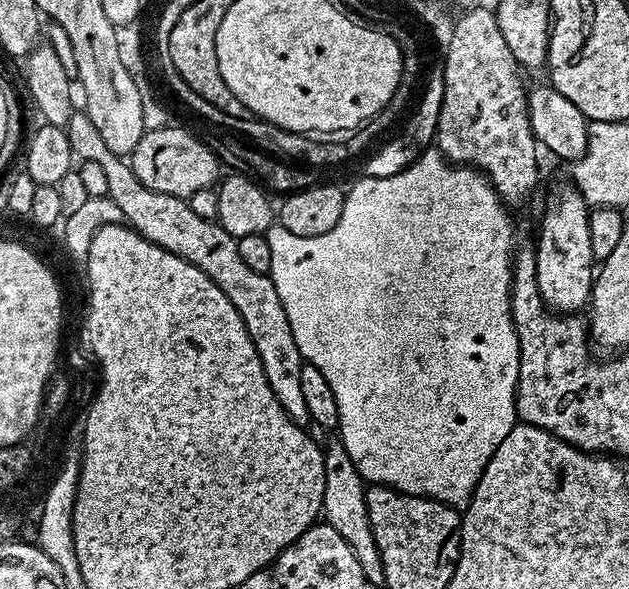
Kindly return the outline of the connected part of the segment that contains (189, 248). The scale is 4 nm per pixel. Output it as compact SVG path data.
M72 110L65 130L72 153L79 154L83 161L101 165L109 181L106 198L117 205L126 226L153 245L197 265L197 269L201 269L201 273L205 273L205 277L209 277L209 281L213 281L213 285L217 285L217 289L229 297L253 341L253 349L257 349L257 357L261 357L261 369L265 369L265 381L269 381L269 389L273 389L277 401L281 401L281 409L285 409L291 422L306 428L311 418L309 409L305 409L305 397L301 397L301 369L305 364L297 349L297 341L293 341L293 329L289 329L285 305L281 305L281 297L277 297L277 285L273 285L270 275L249 269L237 249L238 239L230 236L215 219L206 219L193 213L188 200L178 199L169 193L157 193L141 185L141 181L135 179L130 162L109 149L86 112Z

